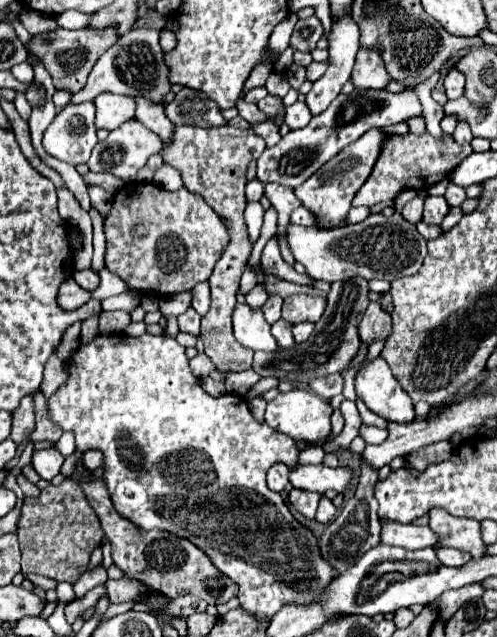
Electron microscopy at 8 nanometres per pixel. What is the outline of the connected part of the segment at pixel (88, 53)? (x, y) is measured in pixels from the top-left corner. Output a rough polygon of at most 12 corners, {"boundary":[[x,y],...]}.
{"boundary":[[115,27],[57,29],[29,43],[57,89],[77,93],[119,39]]}

